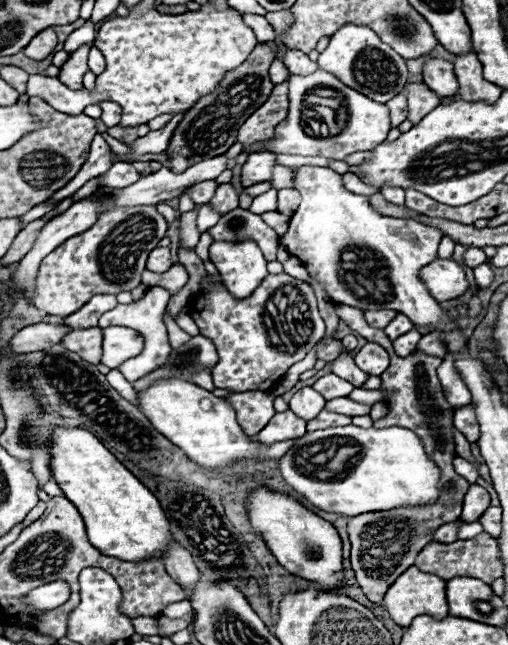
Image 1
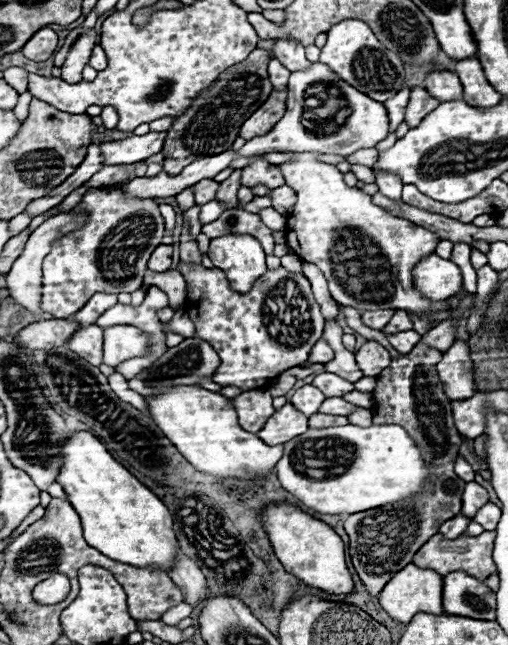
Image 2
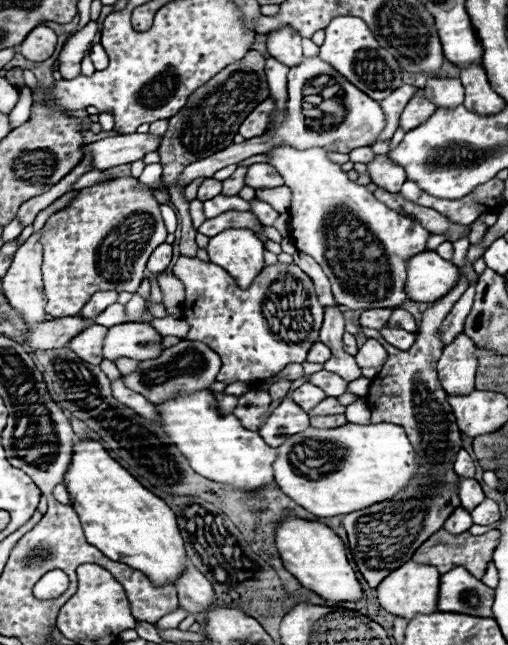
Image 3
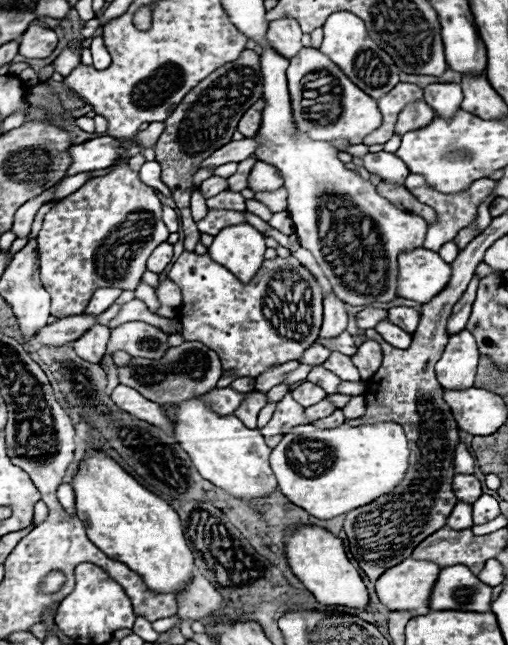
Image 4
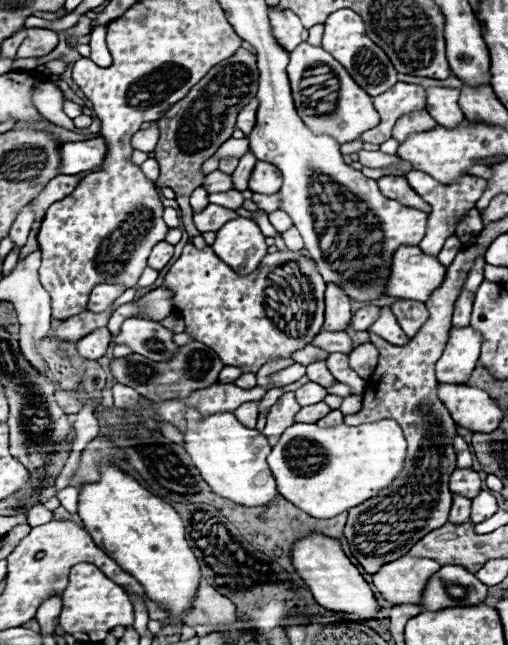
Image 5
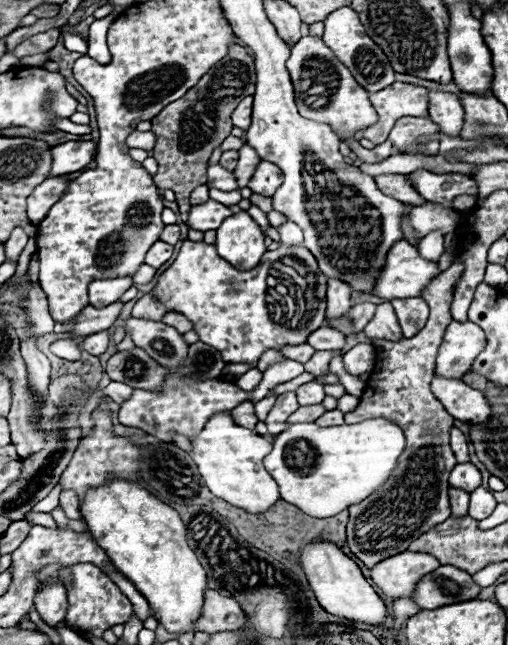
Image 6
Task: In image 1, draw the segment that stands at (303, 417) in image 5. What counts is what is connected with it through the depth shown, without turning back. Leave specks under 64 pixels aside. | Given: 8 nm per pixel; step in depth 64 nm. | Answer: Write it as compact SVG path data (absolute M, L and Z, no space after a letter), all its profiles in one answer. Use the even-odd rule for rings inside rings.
M334 398L334 400L328 400L324 410L330 410L330 412L340 412L344 416L362 416L362 414L370 414L370 406L366 404L358 404L350 398Z

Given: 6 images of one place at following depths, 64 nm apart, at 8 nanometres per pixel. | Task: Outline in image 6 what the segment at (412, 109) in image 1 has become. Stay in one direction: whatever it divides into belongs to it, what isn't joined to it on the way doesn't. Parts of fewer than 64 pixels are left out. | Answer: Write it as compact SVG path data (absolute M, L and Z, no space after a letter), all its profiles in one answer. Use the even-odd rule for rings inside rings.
M404 116L396 120L388 140L392 142L394 152L406 152L406 150L420 150L418 140L422 136L434 136L434 134L438 134L438 126L430 118Z

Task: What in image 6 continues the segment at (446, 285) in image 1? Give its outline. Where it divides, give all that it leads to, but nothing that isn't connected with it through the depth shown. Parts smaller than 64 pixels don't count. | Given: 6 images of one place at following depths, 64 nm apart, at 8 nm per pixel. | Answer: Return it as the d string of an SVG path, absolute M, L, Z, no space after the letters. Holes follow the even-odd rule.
M398 240L386 256L386 264L382 266L380 274L378 274L378 282L374 284L372 294L384 300L392 300L392 298L406 298L406 296L420 296L422 288L434 278L438 276L438 268L436 262L428 262L424 258L418 256L416 246L410 246L406 240Z

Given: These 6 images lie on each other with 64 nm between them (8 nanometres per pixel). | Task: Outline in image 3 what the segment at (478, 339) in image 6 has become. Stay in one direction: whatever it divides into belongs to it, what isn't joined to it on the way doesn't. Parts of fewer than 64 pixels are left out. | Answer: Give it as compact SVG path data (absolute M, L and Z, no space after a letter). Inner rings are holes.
M458 334L438 360L438 378L448 394L466 394L474 390L474 374L478 368L476 348L472 338Z

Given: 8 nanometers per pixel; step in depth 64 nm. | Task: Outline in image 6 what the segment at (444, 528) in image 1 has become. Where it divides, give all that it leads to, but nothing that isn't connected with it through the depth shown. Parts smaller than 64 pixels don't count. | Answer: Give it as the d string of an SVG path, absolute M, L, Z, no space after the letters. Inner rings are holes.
M448 488L450 494L450 504L452 504L452 514L456 516L466 516L468 512L468 492L462 492L460 488Z

